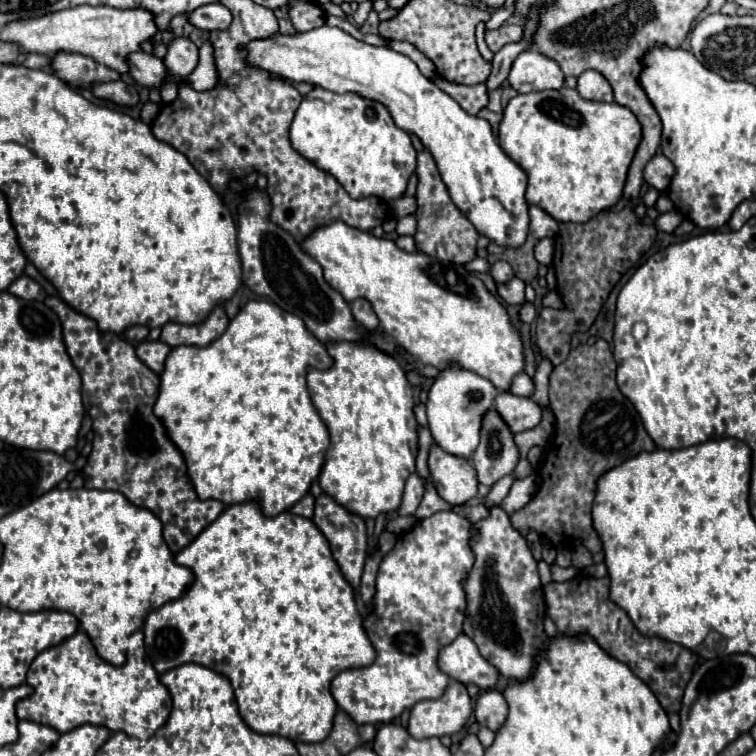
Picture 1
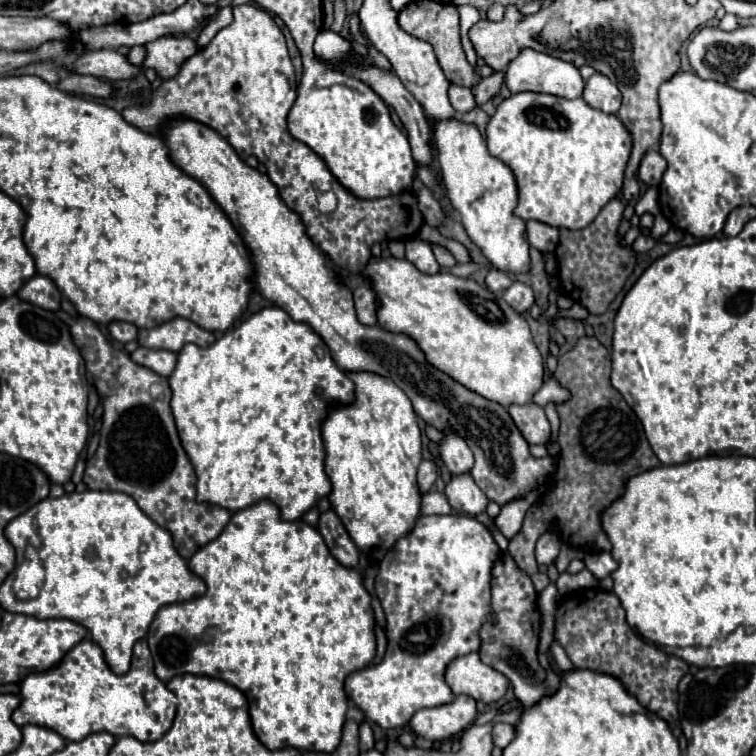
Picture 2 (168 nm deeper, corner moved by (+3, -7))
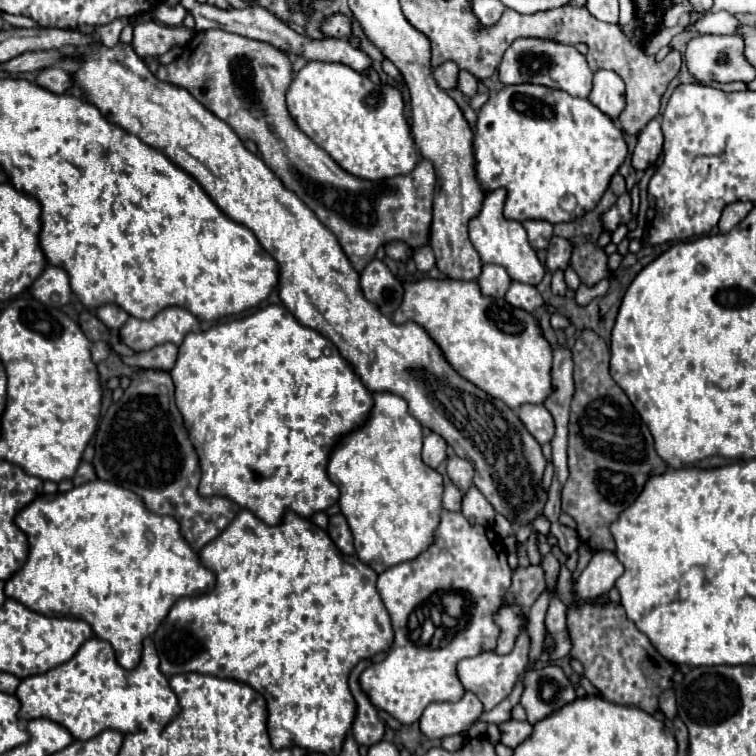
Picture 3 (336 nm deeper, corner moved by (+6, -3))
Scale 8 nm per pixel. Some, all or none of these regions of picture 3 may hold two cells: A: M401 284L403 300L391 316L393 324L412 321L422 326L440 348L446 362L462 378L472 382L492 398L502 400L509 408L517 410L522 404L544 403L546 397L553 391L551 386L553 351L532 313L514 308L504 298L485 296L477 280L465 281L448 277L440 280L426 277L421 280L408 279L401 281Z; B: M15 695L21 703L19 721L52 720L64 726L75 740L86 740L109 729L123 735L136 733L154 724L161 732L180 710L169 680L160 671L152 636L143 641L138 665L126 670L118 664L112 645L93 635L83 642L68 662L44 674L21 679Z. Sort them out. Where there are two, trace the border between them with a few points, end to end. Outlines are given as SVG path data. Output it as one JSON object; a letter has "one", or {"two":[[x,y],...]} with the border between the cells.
{"A":"one","B":"one"}

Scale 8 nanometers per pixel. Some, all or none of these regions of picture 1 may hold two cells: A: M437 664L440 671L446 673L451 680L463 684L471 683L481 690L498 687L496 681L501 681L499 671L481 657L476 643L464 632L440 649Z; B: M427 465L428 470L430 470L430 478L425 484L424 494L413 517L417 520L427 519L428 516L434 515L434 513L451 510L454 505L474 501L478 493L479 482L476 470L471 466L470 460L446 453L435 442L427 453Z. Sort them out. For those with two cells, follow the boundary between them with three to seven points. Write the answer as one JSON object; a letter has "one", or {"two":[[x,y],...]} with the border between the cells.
{"A":"one","B":{"two":[[428,480],[437,493],[452,506]]}}

